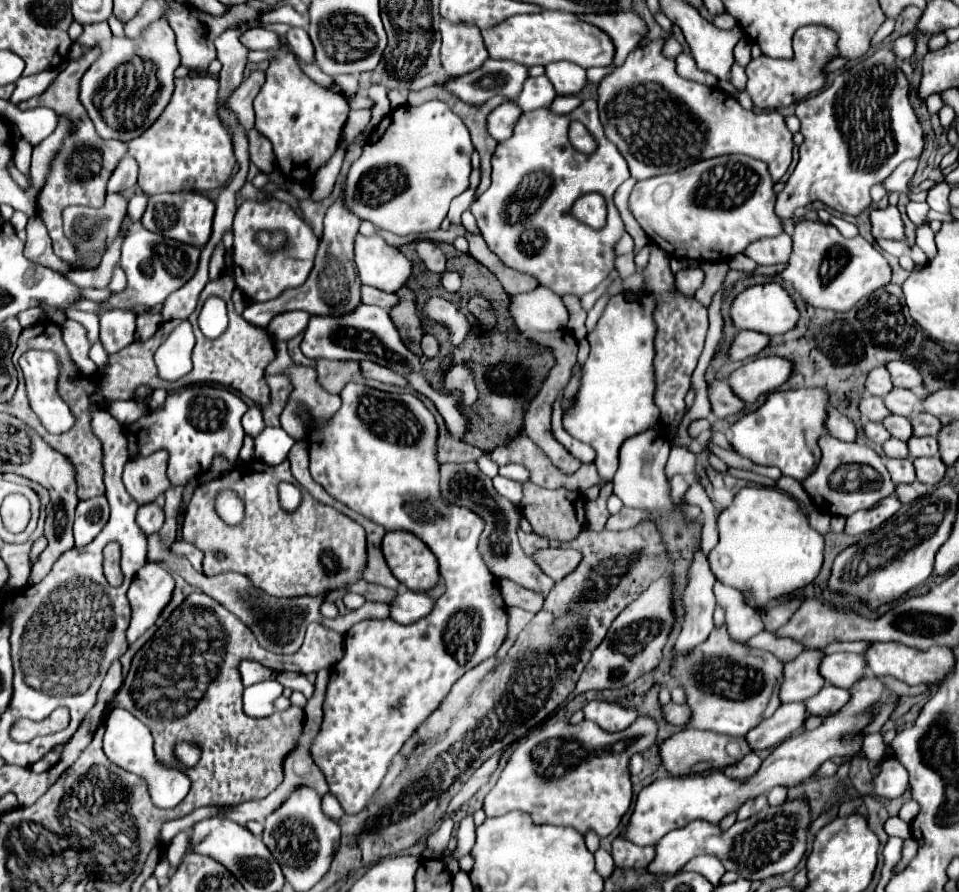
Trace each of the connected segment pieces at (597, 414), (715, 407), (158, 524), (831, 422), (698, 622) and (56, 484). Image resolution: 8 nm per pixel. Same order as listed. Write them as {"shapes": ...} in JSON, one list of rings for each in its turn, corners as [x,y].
{"shapes":[[[[620,293],[610,299],[596,327],[588,333],[590,355],[584,365],[582,385],[574,409],[564,415],[564,429],[596,449],[594,463],[605,479],[613,479],[619,465],[620,445],[626,437],[634,437],[642,431],[666,433],[660,421],[660,409],[654,403],[654,309],[656,297],[648,293]]],[[[720,381],[712,383],[710,401],[712,401],[712,411],[716,413],[716,417],[730,417],[730,415],[740,413],[746,407],[746,403],[734,395],[730,385],[720,383]]],[[[146,503],[138,509],[138,525],[142,527],[144,533],[154,533],[160,531],[164,525],[164,509],[158,507],[156,503]]],[[[836,409],[828,411],[826,431],[840,441],[856,441],[856,437],[858,437],[858,429],[854,427],[854,423]]],[[[696,551],[690,567],[690,581],[684,595],[684,605],[686,605],[684,627],[674,645],[678,655],[686,655],[694,651],[702,641],[706,641],[706,637],[714,629],[712,623],[712,615],[716,607],[716,597],[712,591],[714,581],[716,577],[708,567],[706,557],[702,555],[702,551]]],[[[42,445],[42,453],[38,453],[38,469],[26,469],[26,477],[32,481],[38,481],[40,485],[44,485],[50,491],[52,503],[46,509],[46,525],[44,525],[44,533],[48,537],[48,547],[42,553],[40,561],[32,567],[30,573],[30,583],[38,583],[42,581],[54,561],[68,549],[74,547],[74,537],[72,537],[72,523],[74,523],[74,509],[78,505],[78,495],[76,495],[76,477],[74,477],[74,465],[70,465],[68,457],[62,457],[62,453],[58,453],[56,449],[52,449],[50,445]]]]}

